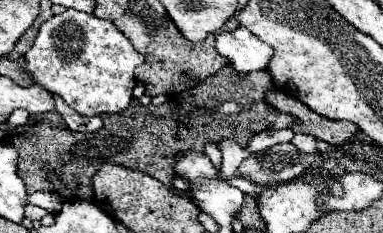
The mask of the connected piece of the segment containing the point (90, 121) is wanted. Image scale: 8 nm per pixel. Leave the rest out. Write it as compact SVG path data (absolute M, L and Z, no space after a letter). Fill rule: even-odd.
M54 96L54 102L56 102L56 112L62 114L62 118L66 120L70 130L76 130L76 132L96 132L96 130L102 128L100 116L82 116L76 110L72 110L60 96Z

